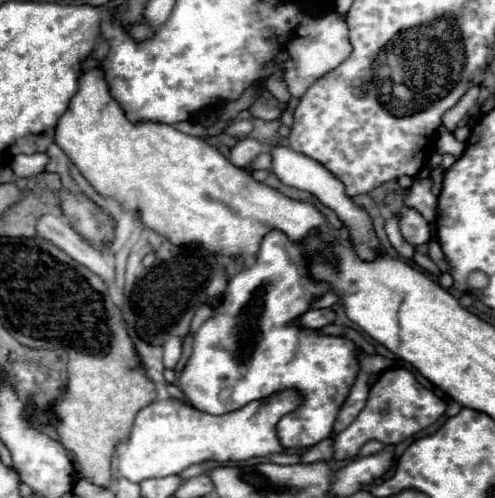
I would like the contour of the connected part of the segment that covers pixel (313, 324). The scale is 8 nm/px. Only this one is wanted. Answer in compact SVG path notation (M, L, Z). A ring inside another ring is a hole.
M308 310L302 316L298 316L298 320L294 320L294 324L302 326L302 328L322 328L326 324L334 322L334 312L332 310Z

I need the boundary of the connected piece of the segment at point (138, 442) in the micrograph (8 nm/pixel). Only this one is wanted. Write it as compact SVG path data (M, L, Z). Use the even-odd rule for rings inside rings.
M292 388L276 392L266 400L254 400L234 412L226 412L220 416L198 412L198 408L178 398L152 402L136 414L130 438L118 454L118 472L132 482L142 482L146 478L180 474L194 464L226 464L268 454L280 454L284 452L284 448L278 440L276 424L282 416L294 412L298 404L302 404L302 396Z

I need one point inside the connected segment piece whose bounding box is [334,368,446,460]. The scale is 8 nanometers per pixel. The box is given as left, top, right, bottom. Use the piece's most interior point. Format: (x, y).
(398, 407)

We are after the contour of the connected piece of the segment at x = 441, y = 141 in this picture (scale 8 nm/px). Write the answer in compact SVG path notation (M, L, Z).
M440 128L438 130L438 138L436 138L436 148L438 148L438 152L452 154L454 158L460 158L462 152L466 150L466 144L464 142L458 142L454 138L454 134L450 134L446 128Z

